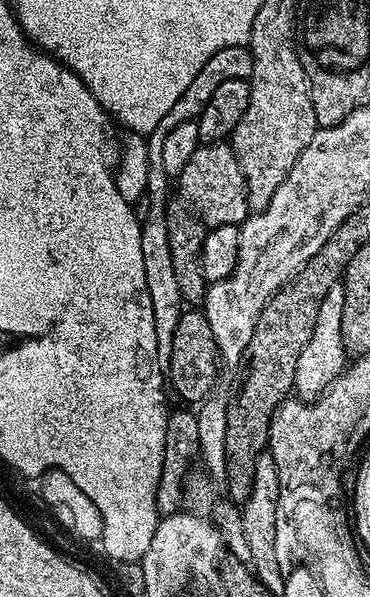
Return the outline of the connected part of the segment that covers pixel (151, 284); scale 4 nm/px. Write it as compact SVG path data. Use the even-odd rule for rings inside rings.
M247 45L224 46L224 50L216 50L208 62L204 62L204 70L192 78L192 86L176 98L176 106L160 118L160 126L149 133L147 152L150 155L150 169L148 170L148 180L146 191L148 199L150 198L150 209L141 221L142 233L140 234L140 251L144 254L144 282L148 282L148 298L152 298L152 319L156 321L156 338L158 339L158 356L162 361L168 362L172 358L172 338L176 334L176 326L180 322L184 311L184 301L180 294L180 286L176 283L176 269L172 266L172 246L168 242L168 226L166 225L166 209L168 199L166 200L166 183L168 177L164 170L164 162L160 162L160 153L164 150L164 138L180 122L197 120L199 114L208 106L208 98L216 89L228 82L232 78L247 79L254 69L254 59Z

